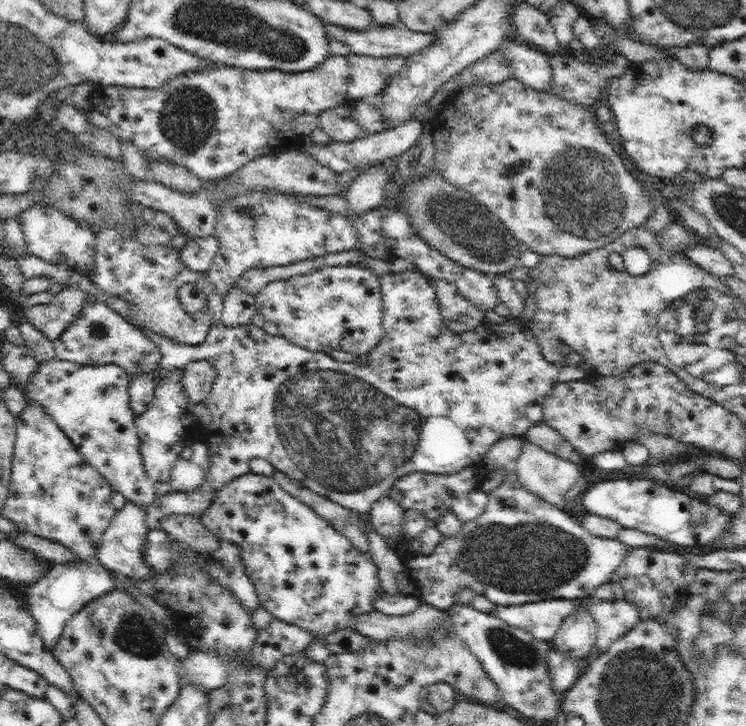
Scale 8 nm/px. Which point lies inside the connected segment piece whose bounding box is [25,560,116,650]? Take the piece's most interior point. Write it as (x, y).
(61, 593)

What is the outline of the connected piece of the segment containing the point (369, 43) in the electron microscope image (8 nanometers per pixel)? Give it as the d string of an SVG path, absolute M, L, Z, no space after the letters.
M323 21L326 37L329 39L333 36L334 39L344 42L350 49L351 53L359 54L360 56L372 56L372 57L408 57L414 54L417 50L422 50L427 47L435 37L435 33L420 33L408 29L406 25L401 22L391 25L380 26L373 24L371 27L362 30L346 29L338 25L333 25L328 21Z

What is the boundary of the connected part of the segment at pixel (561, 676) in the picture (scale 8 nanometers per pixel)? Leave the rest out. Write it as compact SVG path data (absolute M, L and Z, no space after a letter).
M552 648L549 655L548 669L552 678L554 691L563 696L583 674L584 660L569 658L566 652Z

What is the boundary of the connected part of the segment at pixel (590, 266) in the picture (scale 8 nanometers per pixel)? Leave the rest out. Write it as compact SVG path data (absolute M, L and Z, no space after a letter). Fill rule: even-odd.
M638 226L631 227L602 248L578 253L573 257L563 257L558 253L552 253L550 256L541 255L539 266L530 269L528 279L525 281L528 291L536 298L535 314L528 327L536 335L542 347L542 355L548 362L556 365L566 365L562 358L564 348L575 350L582 360L588 362L592 372L602 375L621 375L628 367L642 361L650 361L650 354L652 362L668 366L666 352L658 340L660 329L658 314L666 307L673 307L677 300L684 300L687 294L697 288L702 289L706 284L704 274L706 271L682 252L664 249L650 230ZM632 247L645 248L651 256L650 271L638 277L632 277L626 270L624 272L612 270L608 263L608 256L612 252L622 254Z

